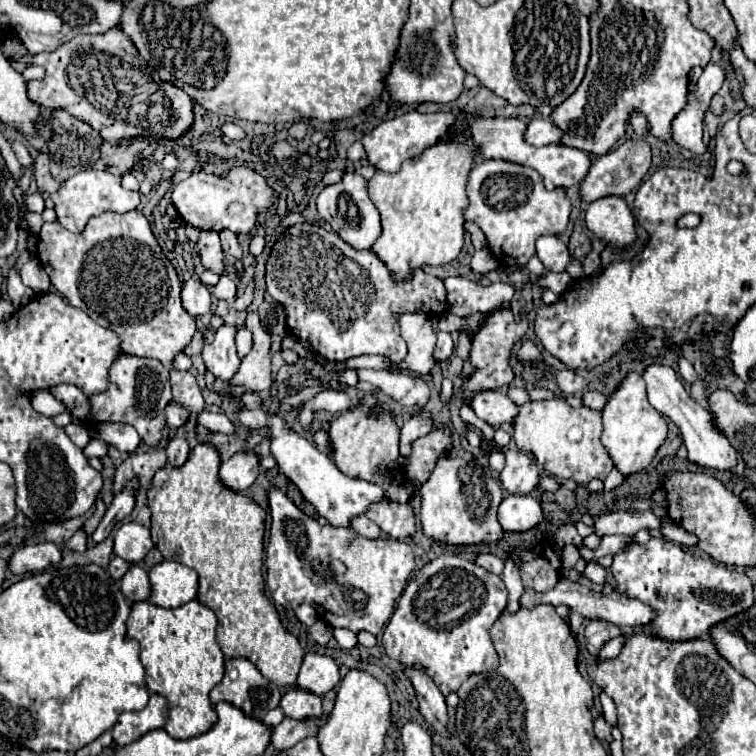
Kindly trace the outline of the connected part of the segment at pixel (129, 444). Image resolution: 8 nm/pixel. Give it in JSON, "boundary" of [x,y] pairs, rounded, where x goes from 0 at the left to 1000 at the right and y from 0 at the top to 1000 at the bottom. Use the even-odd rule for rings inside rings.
{"boundary":[[[131,561],[123,577],[139,582],[142,587],[157,593],[160,598],[179,598],[187,587],[184,574],[171,561]]]}

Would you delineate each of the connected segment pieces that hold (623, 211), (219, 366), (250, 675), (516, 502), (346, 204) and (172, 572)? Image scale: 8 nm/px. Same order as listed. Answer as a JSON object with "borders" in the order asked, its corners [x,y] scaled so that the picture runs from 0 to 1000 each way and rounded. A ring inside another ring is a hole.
{"borders":[[[[819,259],[784,265],[774,280],[776,302],[808,325],[827,328],[840,317],[840,288]]],[[[292,431],[284,439],[284,450],[269,460],[271,487],[290,503],[308,500],[316,489],[319,476],[311,466],[311,439],[313,434],[308,431]]],[[[311,870],[311,873],[303,873],[298,878],[298,894],[279,913],[276,923],[279,923],[282,934],[287,929],[303,929],[303,931],[311,931],[311,937],[321,939],[321,944],[327,944],[327,947],[332,947],[337,952],[348,952],[356,939],[361,939],[361,937],[369,934],[372,915],[369,915],[369,910],[361,902],[356,902],[353,897],[348,897],[348,892],[337,884],[337,878],[332,878],[324,870]]],[[[671,656],[660,669],[660,690],[668,704],[697,704],[718,690],[716,669],[702,656]]],[[[456,228],[451,241],[435,243],[427,249],[427,257],[419,262],[419,278],[427,291],[438,296],[438,302],[467,328],[472,331],[488,331],[493,320],[501,312],[504,296],[501,296],[501,280],[493,272],[493,267],[485,259],[485,238],[470,228]]],[[[216,741],[197,754],[200,791],[213,804],[234,804],[255,794],[261,786],[261,757],[231,741]]]]}

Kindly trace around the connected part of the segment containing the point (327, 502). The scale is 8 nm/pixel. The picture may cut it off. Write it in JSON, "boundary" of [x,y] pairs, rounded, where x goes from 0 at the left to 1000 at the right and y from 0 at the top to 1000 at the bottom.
{"boundary":[[[321,521],[319,532],[324,534],[324,542],[316,545],[316,558],[327,566],[343,566],[351,561],[356,563],[356,569],[361,574],[358,601],[366,606],[369,622],[398,648],[401,659],[417,669],[417,675],[422,677],[422,683],[427,683],[433,688],[433,693],[438,693],[443,698],[464,696],[464,688],[470,683],[480,680],[485,675],[485,667],[509,656],[507,646],[501,646],[499,640],[488,640],[488,638],[451,627],[433,601],[422,598],[406,579],[396,577],[393,571],[380,569],[377,556],[369,548],[366,550],[351,548],[345,540],[345,526],[340,521]]]}

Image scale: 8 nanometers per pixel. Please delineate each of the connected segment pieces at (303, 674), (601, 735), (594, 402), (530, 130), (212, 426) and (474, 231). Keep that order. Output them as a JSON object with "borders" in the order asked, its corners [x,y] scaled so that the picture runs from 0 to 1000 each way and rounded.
{"borders":[[[[409,862],[396,886],[393,910],[406,910],[406,915],[417,915],[417,921],[427,921],[438,915],[448,905],[448,884],[440,870]]],[[[787,950],[787,974],[792,979],[800,979],[800,981],[808,981],[808,963],[803,960],[803,955],[798,950]]],[[[776,516],[776,519],[771,521],[771,532],[774,532],[774,537],[779,537],[779,540],[784,540],[784,542],[798,542],[800,534],[803,534],[803,521]]],[[[702,156],[697,161],[697,175],[694,175],[694,185],[705,193],[724,193],[724,190],[737,190],[742,183],[742,172],[737,167],[731,167],[726,159],[718,156]]],[[[266,545],[261,550],[261,558],[263,561],[271,561],[271,566],[276,566],[279,571],[295,571],[295,574],[303,574],[308,577],[311,574],[311,561],[298,550],[298,548],[279,548],[279,545]]],[[[615,294],[615,304],[623,310],[623,320],[626,320],[628,331],[634,331],[634,328],[642,325],[642,310],[636,307],[636,302],[634,302],[631,296],[626,296],[626,294]]]]}

